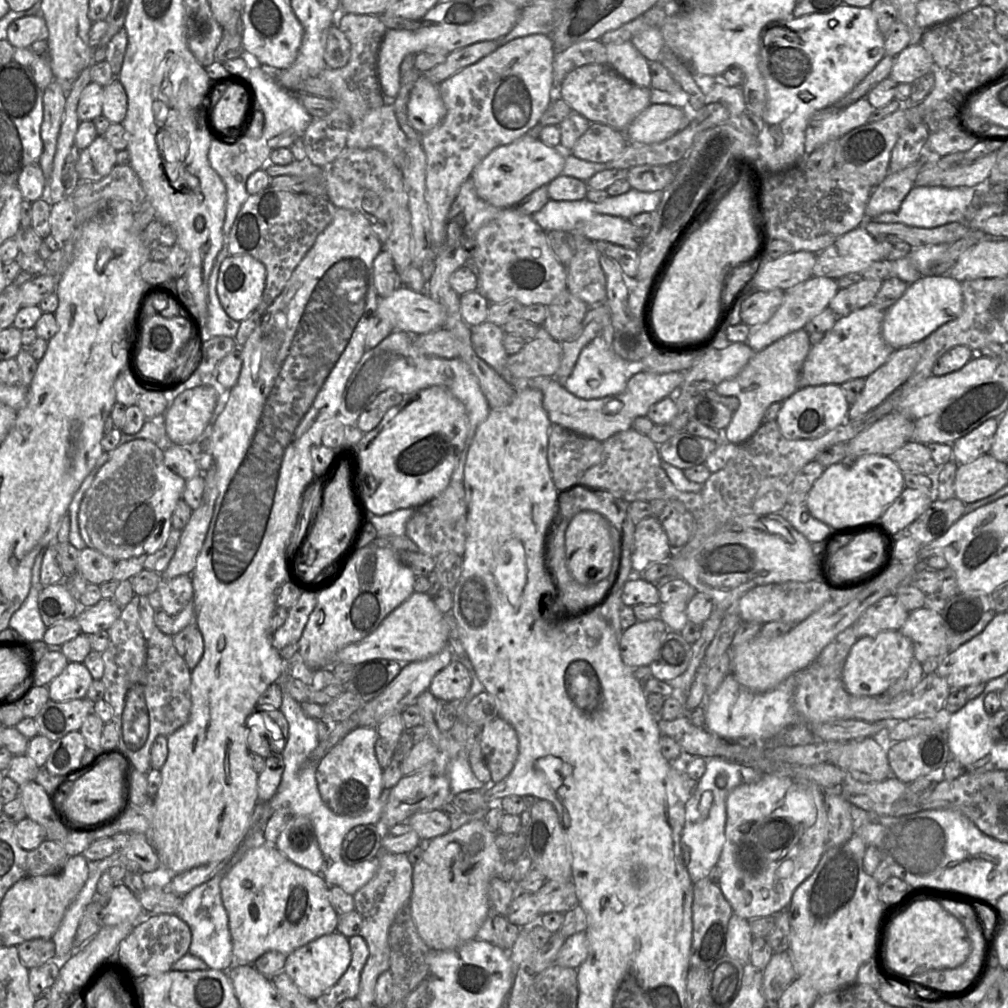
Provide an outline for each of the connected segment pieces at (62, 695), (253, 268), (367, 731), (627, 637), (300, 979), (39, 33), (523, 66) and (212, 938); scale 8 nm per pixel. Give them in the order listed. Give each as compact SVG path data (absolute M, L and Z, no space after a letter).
M69 662L63 672L47 686L51 701L64 702L85 698L93 677L80 662Z
M229 255L222 262L217 281L220 303L232 319L242 322L259 306L266 284L266 267L250 255Z
M376 726L357 727L318 761L318 790L324 803L336 815L357 817L372 808L381 797L383 769L375 754L375 743L378 739Z
M660 618L637 621L624 630L619 638L623 662L632 669L649 666L668 631L667 625Z
M335 931L307 943L287 955L284 971L302 994L316 1000L338 982L347 970L351 958L348 938Z
M29 15L14 20L7 28L7 41L14 48L29 48L37 40L47 40L47 26L40 15Z
M531 34L513 39L497 47L479 61L463 68L439 85L446 107L443 120L432 130L421 134L426 155L426 201L431 218L432 241L435 252L446 236L446 219L461 185L471 178L479 162L499 146L510 144L539 124L539 120L554 99L553 59L556 51L551 37Z
M231 868L221 870L209 881L182 896L176 915L188 924L191 930L191 944L188 953L177 960L171 970L191 971L211 968L228 971L234 965L228 915L222 902L220 889L222 878Z

